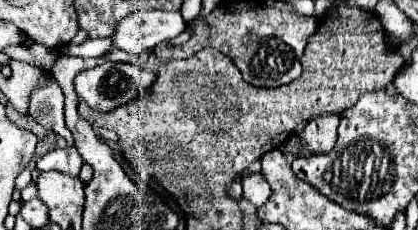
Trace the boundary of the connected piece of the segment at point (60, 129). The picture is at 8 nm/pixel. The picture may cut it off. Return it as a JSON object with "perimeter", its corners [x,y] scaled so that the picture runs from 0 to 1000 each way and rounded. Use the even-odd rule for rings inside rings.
{"perimeter":[[[93,291],[93,300],[108,317],[112,352],[89,361],[89,378],[74,396],[65,500],[79,509],[79,526],[89,526],[93,543],[127,570],[132,587],[151,587],[160,630],[179,630],[175,587],[160,570],[156,517],[151,517],[151,396],[136,370],[136,352],[127,343],[122,309],[112,309],[103,291]]]}

